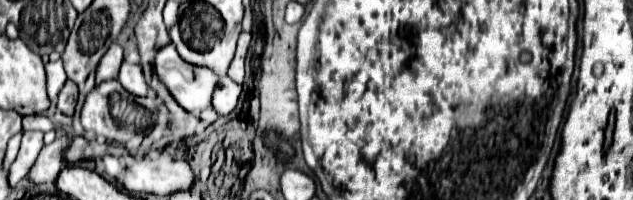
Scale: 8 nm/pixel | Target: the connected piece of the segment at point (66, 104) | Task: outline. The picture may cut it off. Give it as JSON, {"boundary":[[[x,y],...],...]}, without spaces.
{"boundary":[[[66,81],[66,85],[62,87],[62,91],[58,95],[58,109],[64,115],[74,115],[76,103],[78,103],[78,87],[72,81]]]}

